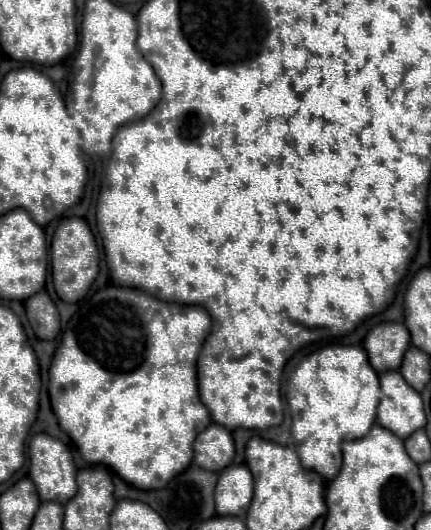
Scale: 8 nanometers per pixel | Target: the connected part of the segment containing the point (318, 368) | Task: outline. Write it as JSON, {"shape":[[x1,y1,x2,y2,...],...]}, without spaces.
{"shape":[[329,345,309,354,299,368,289,378,287,388,287,404,291,410,291,434,295,438,295,450,307,466,307,470,315,470,325,480,333,480,343,464,341,458,341,444,345,440,363,438,367,430,375,424,375,414,379,406,379,378,375,370,371,370,371,364,367,362,367,352,359,345]]}

